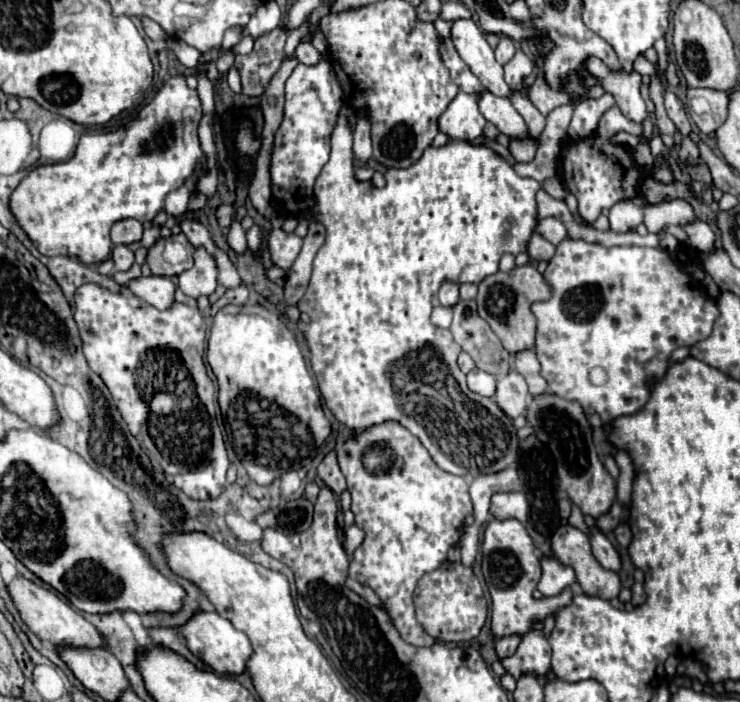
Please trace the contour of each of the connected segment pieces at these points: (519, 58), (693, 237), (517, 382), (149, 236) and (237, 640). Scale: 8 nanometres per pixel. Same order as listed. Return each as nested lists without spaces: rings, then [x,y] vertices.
[[[518,50],[516,56],[504,66],[504,80],[510,86],[510,90],[520,90],[524,78],[528,78],[530,74],[532,74],[532,62],[522,50]]]
[[[692,222],[684,226],[688,240],[686,244],[692,246],[694,250],[702,252],[702,254],[712,254],[714,252],[714,232],[706,222]]]
[[[512,370],[508,376],[498,378],[494,398],[496,398],[496,404],[502,408],[502,412],[508,418],[522,416],[526,412],[526,406],[530,400],[526,380],[516,370]]]
[[[154,224],[153,227],[145,229],[143,237],[139,242],[132,243],[128,247],[135,252],[140,247],[150,248],[160,238],[160,227]]]
[[[198,610],[186,624],[176,628],[184,638],[186,646],[194,656],[198,656],[206,666],[210,666],[218,674],[240,674],[246,672],[246,660],[252,654],[252,646],[248,642],[248,636],[238,632],[230,620],[222,618],[216,612]]]

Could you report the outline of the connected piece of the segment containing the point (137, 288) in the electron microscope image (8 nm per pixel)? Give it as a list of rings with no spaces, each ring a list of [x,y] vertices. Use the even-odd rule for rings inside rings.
[[[140,276],[128,282],[128,288],[132,294],[136,294],[140,300],[148,302],[150,306],[158,310],[166,310],[174,304],[174,282],[166,276]]]

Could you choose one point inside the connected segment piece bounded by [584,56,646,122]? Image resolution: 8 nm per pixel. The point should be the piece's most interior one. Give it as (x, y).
(625, 86)

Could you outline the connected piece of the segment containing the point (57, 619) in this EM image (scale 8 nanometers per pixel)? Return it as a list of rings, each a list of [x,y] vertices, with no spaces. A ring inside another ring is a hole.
[[[16,576],[12,582],[6,584],[8,594],[16,606],[16,610],[20,612],[22,622],[42,640],[46,640],[50,646],[60,646],[60,644],[76,644],[76,646],[86,646],[86,648],[96,648],[96,646],[104,646],[104,638],[100,636],[100,632],[96,632],[96,628],[92,628],[92,624],[88,624],[88,620],[82,618],[80,612],[76,612],[64,598],[60,598],[58,594],[50,592],[48,588],[26,580],[22,576]]]

